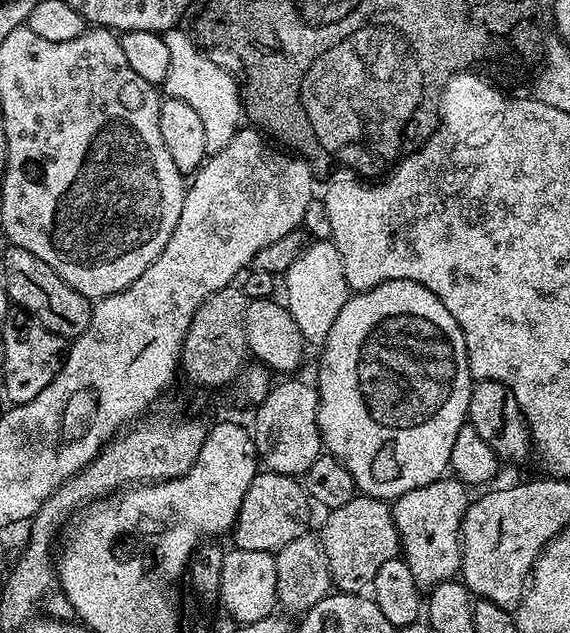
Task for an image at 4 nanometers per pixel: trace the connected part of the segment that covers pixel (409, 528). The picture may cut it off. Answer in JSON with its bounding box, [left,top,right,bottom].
[391,478,470,590]

